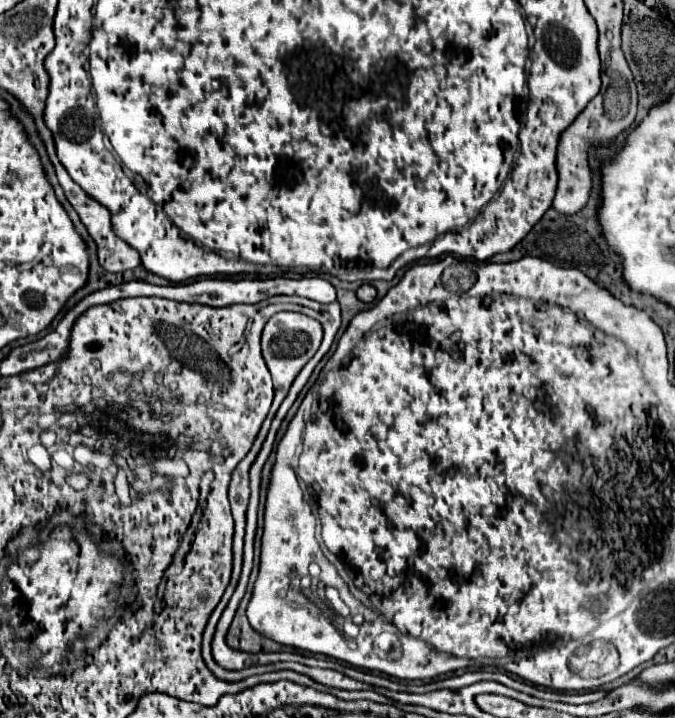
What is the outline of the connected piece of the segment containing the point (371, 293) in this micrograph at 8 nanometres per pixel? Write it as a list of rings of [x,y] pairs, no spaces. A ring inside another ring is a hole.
[[[362,284],[362,286],[356,290],[356,298],[362,300],[362,302],[366,302],[366,304],[370,304],[370,302],[374,302],[374,298],[376,298],[376,288],[370,286],[370,284]]]

